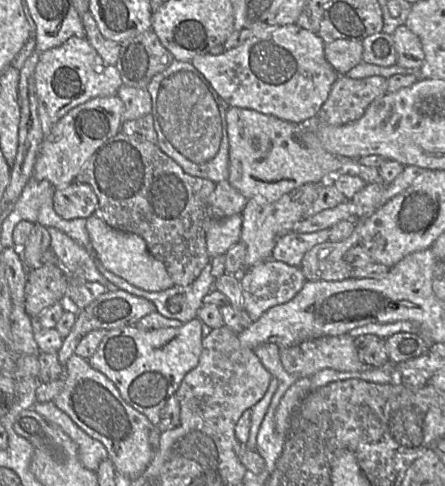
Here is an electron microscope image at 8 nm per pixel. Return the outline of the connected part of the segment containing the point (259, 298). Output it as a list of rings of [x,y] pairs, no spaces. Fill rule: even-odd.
[[[272,259],[244,269],[239,276],[243,310],[248,313],[253,322],[258,320],[268,309],[290,301],[307,281],[299,267]]]

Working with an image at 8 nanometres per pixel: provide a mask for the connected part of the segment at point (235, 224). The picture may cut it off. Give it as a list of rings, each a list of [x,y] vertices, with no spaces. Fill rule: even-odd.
[[[236,214],[206,222],[206,247],[210,258],[225,253],[241,241],[242,215]]]

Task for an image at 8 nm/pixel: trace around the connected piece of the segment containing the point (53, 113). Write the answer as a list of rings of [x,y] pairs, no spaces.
[[[71,37],[62,45],[44,52],[35,68],[38,117],[44,139],[50,135],[56,123],[70,110],[96,97],[116,96],[121,86],[123,86],[123,82],[116,66],[107,64],[86,38]]]

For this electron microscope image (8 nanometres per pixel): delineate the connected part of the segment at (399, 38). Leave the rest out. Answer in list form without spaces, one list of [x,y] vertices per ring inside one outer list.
[[[405,24],[397,27],[392,36],[397,51],[395,64],[403,68],[419,69],[425,57],[419,37]]]

